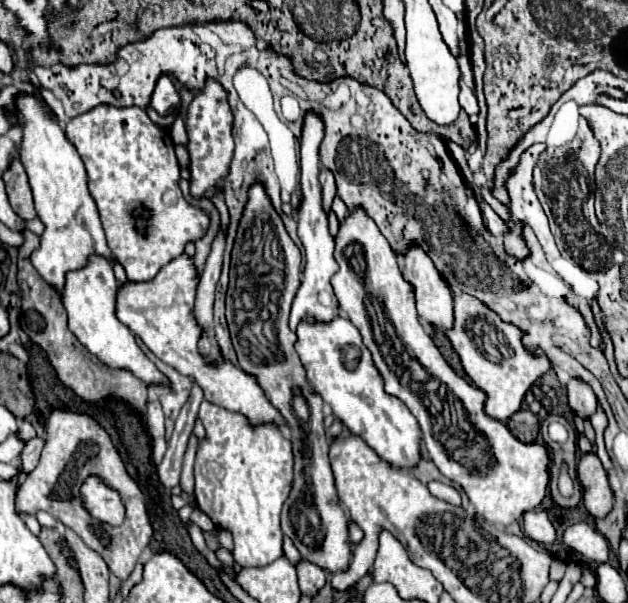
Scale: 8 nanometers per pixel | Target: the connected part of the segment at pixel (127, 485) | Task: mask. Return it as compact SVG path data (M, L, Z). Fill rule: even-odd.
M54 410L50 414L46 428L46 444L40 462L36 470L26 476L24 484L20 484L16 494L16 510L28 514L46 510L48 514L52 514L64 526L72 528L88 548L98 552L106 560L110 572L120 580L126 580L130 576L142 550L148 546L152 538L152 526L148 520L144 496L138 484L128 476L110 436L98 426L94 418L86 414L74 414L68 410ZM90 474L96 474L104 482L110 482L110 488L116 488L116 492L120 494L122 504L126 506L126 518L122 526L98 522L82 506L80 486Z

